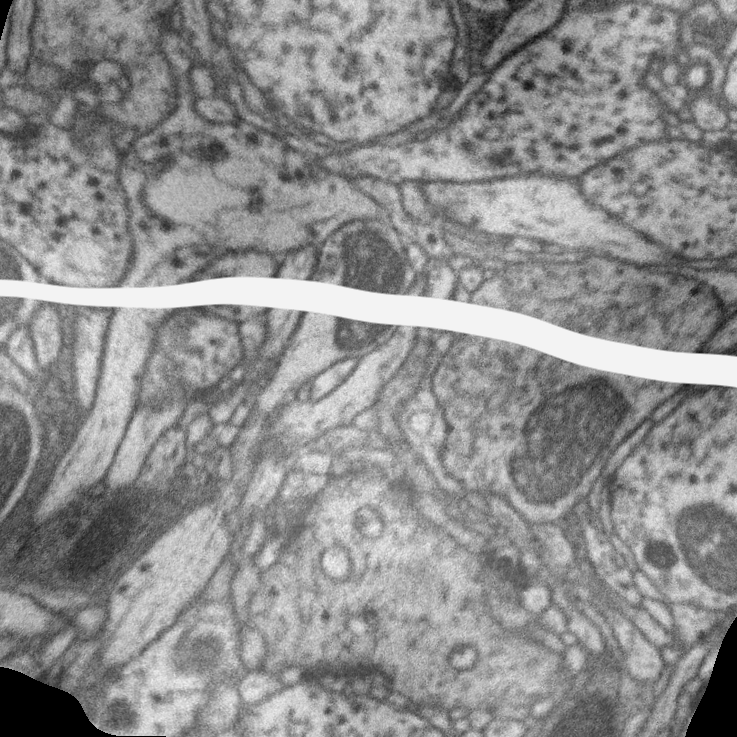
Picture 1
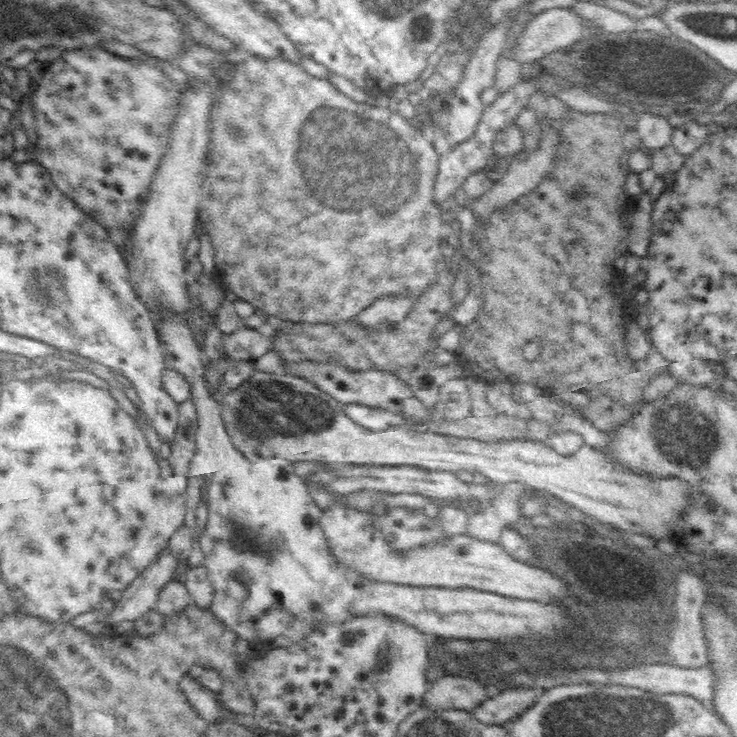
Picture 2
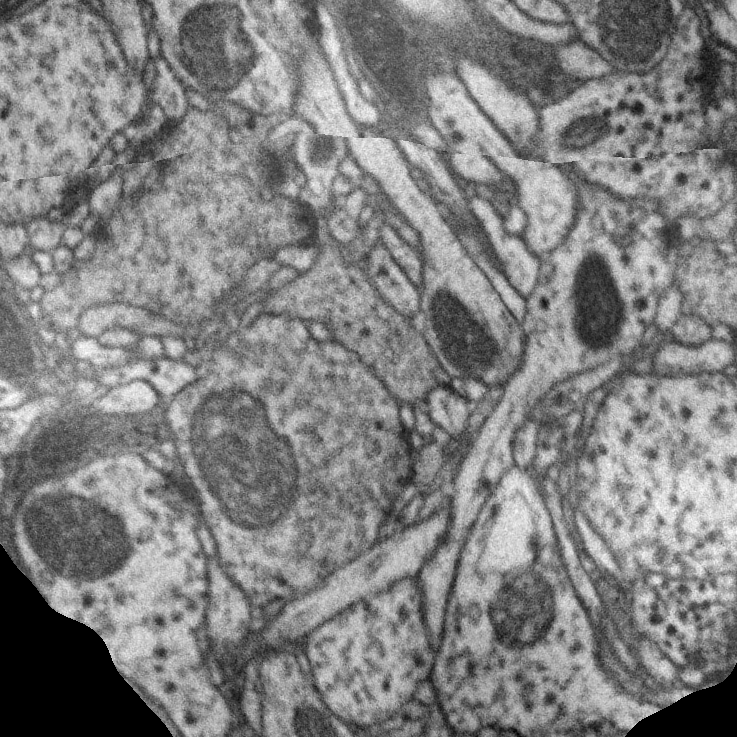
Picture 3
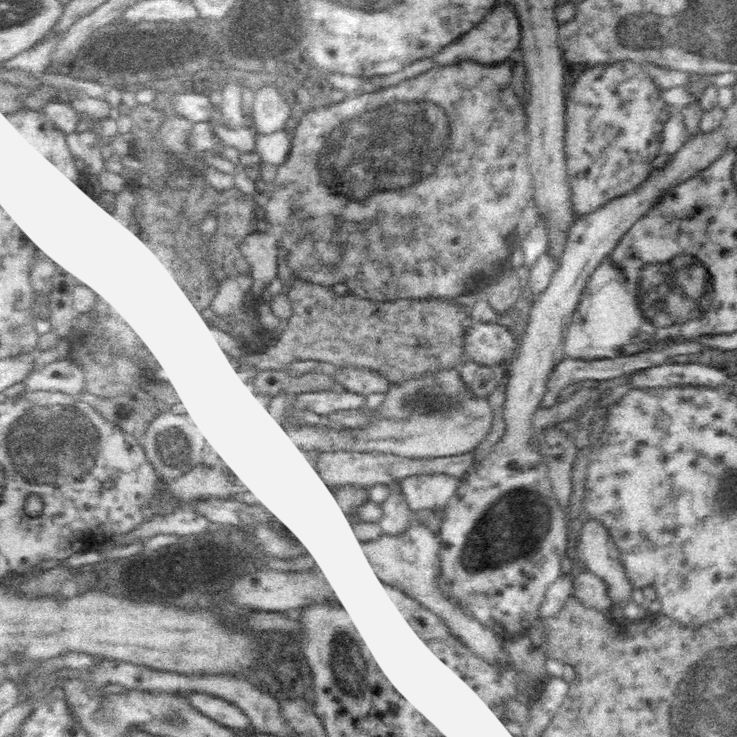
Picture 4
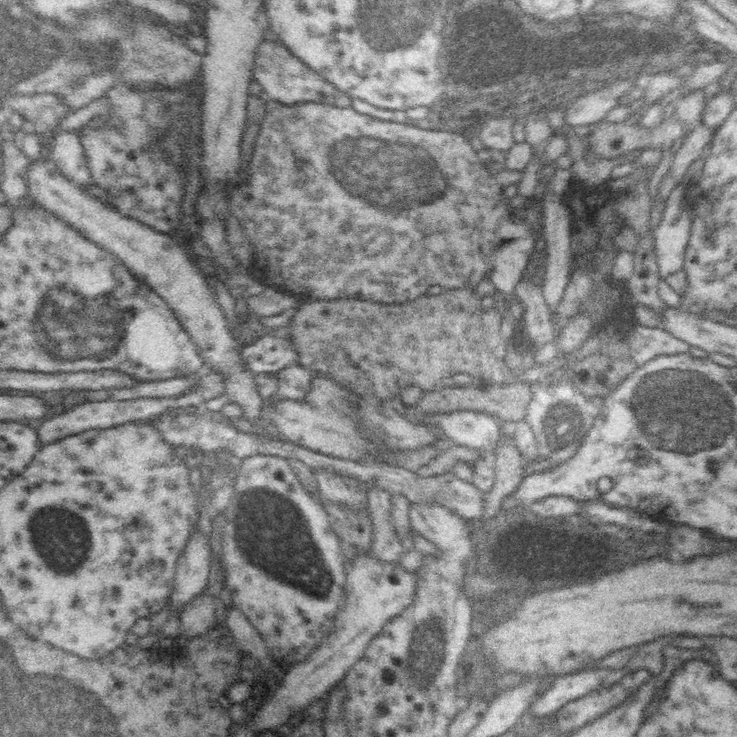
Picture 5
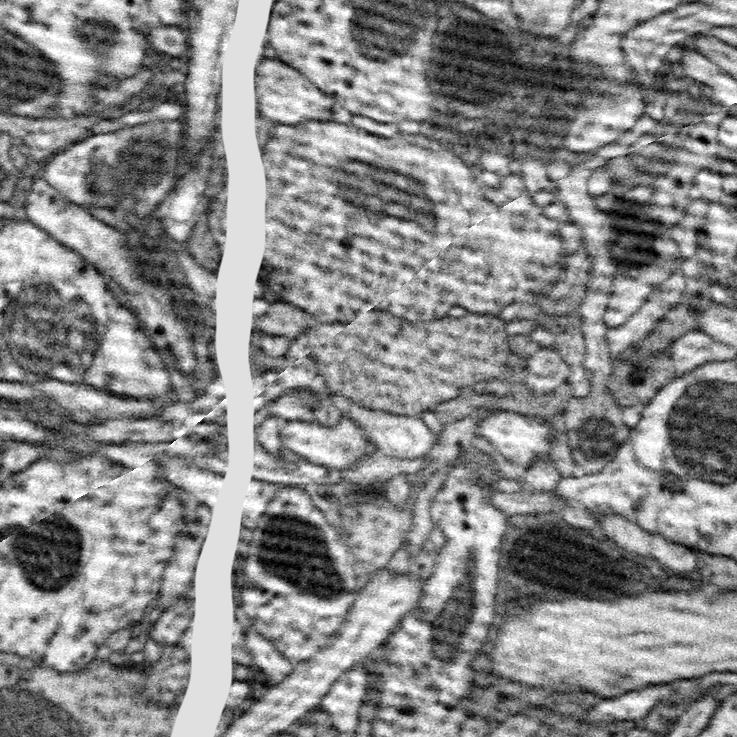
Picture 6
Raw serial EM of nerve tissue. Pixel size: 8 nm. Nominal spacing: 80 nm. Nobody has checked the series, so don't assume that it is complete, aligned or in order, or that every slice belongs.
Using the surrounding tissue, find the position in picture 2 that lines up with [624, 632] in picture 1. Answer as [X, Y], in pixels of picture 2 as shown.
[516, 52]

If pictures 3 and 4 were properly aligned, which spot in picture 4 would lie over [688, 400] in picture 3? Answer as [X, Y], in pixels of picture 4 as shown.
[638, 538]

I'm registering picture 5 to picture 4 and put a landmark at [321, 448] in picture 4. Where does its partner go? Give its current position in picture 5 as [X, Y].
[462, 477]

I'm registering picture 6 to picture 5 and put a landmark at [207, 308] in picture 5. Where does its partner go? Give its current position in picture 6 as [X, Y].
[177, 320]

